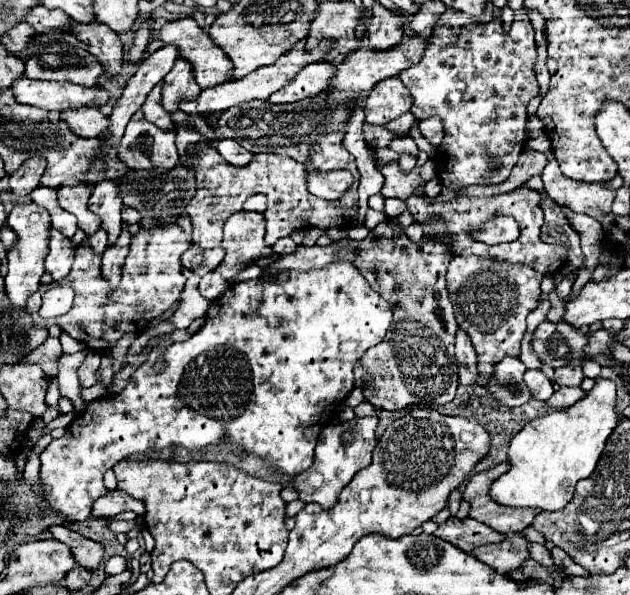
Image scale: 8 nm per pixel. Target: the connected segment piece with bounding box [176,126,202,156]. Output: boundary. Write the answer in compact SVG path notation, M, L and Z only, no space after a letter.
M178 126L178 138L176 138L176 146L178 146L178 154L184 156L186 154L186 146L188 144L196 144L200 142L202 136L190 128L184 128L184 126Z

